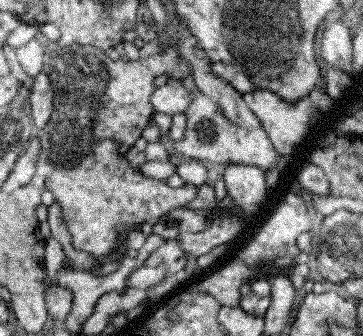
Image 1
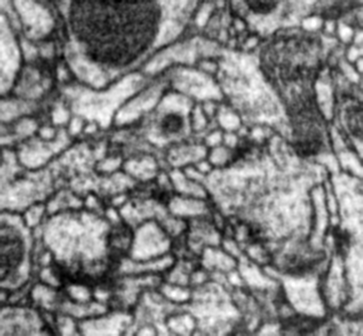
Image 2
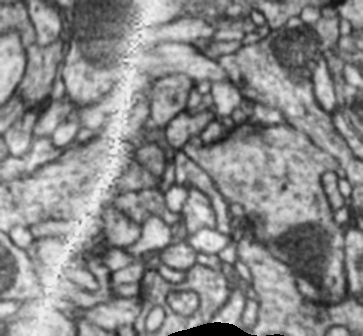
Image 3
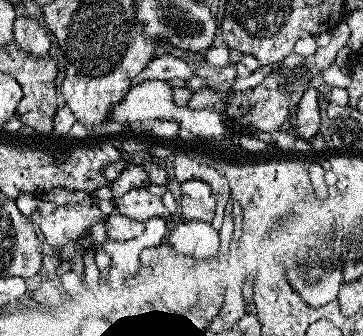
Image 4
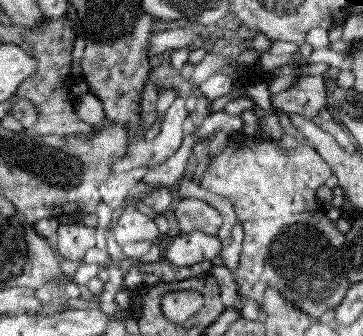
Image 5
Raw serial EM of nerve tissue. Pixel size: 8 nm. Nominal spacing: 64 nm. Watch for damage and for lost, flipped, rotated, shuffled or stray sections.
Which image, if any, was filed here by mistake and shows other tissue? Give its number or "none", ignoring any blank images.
none

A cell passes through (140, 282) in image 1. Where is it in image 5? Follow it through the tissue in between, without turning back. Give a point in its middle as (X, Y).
(190, 247)

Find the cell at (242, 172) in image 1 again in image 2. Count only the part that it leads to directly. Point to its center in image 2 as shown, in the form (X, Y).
(142, 168)

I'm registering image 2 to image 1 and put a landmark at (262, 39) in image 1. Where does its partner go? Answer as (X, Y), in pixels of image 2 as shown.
(122, 25)

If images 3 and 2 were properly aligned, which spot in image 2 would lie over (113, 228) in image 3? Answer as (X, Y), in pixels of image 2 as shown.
(110, 235)

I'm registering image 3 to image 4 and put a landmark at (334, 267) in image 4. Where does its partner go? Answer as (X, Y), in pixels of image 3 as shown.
(344, 277)

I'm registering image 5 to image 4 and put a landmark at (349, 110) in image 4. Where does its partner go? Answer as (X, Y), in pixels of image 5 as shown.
(358, 95)

